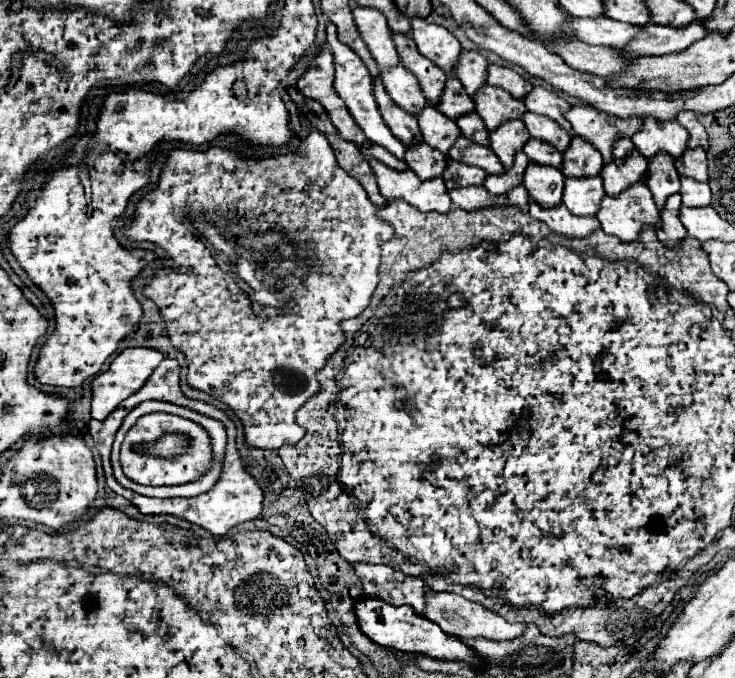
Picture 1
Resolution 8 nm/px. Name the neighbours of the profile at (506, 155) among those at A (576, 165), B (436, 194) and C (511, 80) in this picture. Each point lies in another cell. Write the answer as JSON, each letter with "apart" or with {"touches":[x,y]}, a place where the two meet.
{"A":"apart","B":"apart","C":"apart"}

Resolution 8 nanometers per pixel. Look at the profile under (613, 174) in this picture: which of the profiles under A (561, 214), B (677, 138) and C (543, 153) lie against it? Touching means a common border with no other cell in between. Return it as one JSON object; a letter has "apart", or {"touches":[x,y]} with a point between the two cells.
{"A":"apart","B":{"touches":[638,149]},"C":"apart"}

